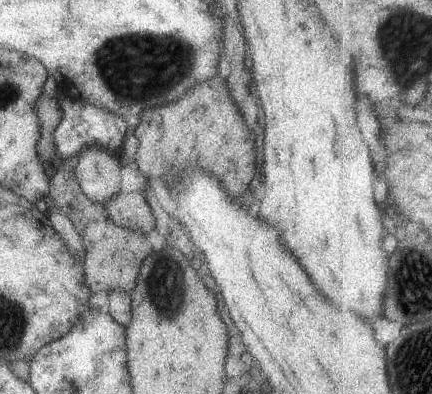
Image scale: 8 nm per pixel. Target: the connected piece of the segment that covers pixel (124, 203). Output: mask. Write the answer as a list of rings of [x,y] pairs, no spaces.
[[[118,192],[103,204],[107,216],[118,225],[128,229],[139,229],[147,234],[153,228],[160,228],[154,222],[150,209],[141,202],[140,193]]]

